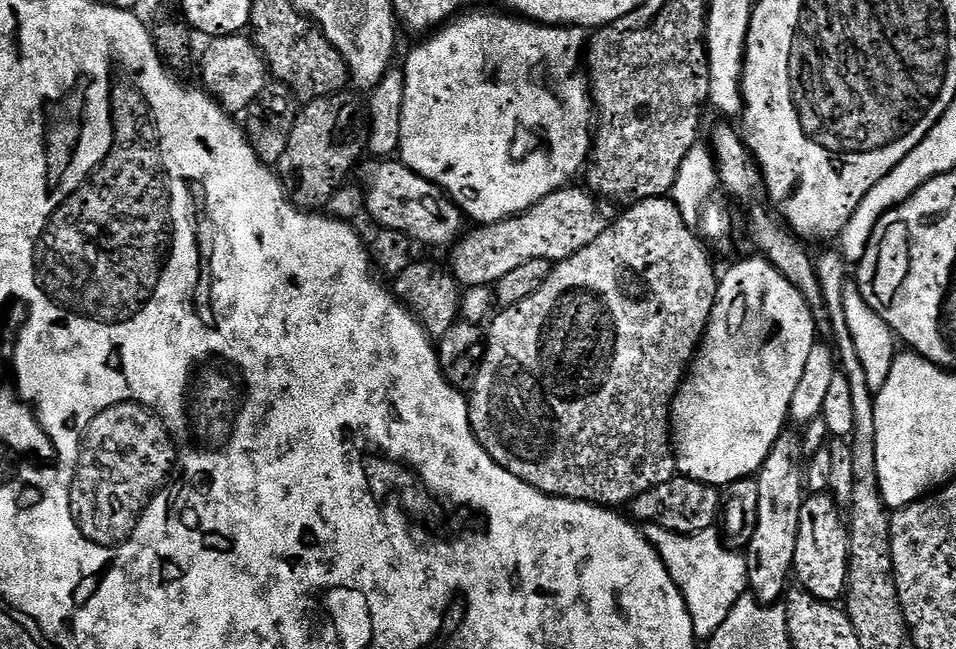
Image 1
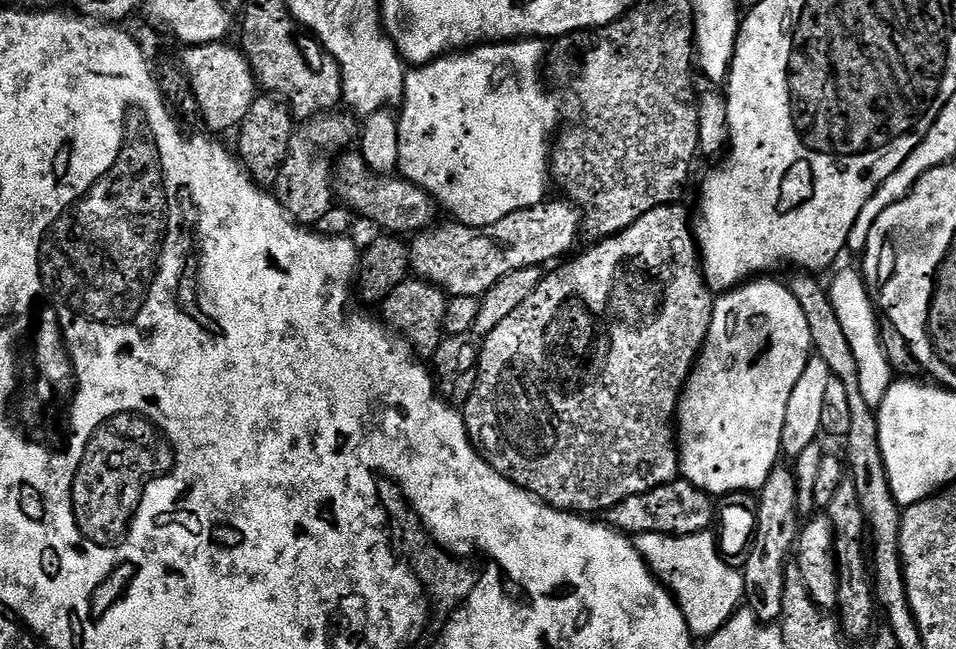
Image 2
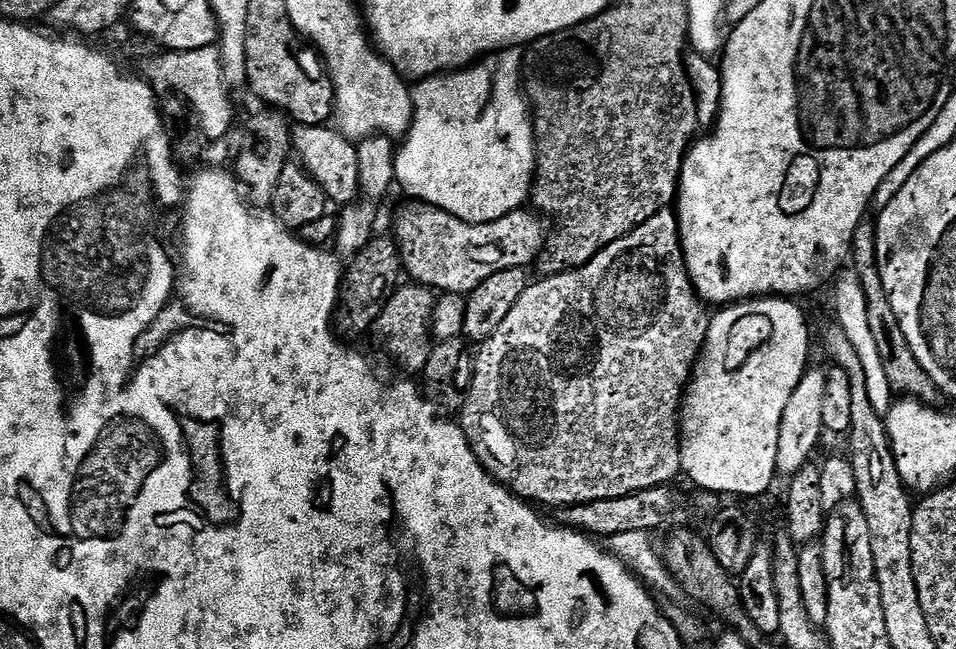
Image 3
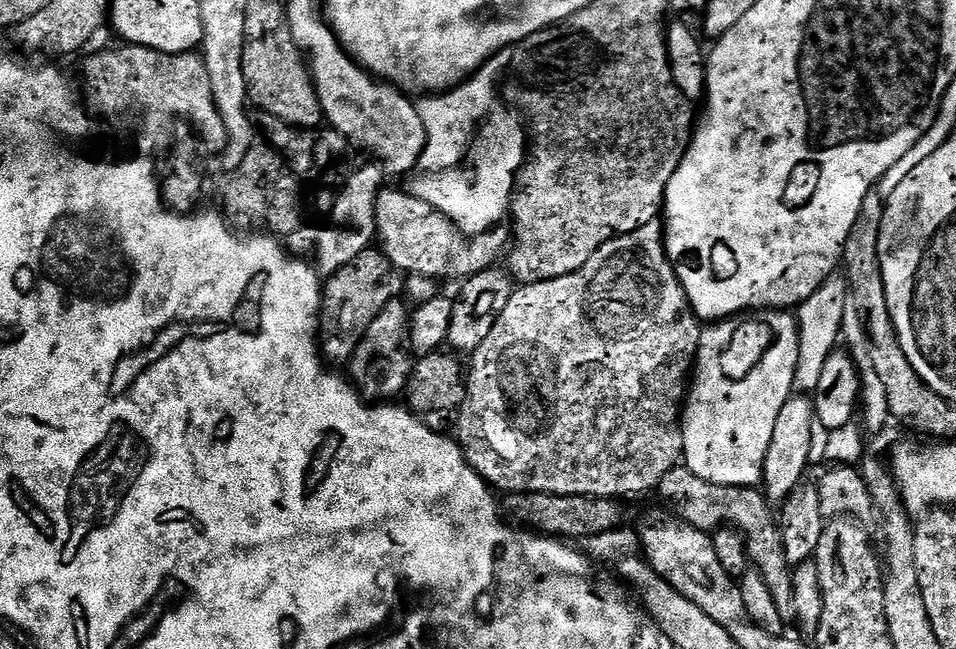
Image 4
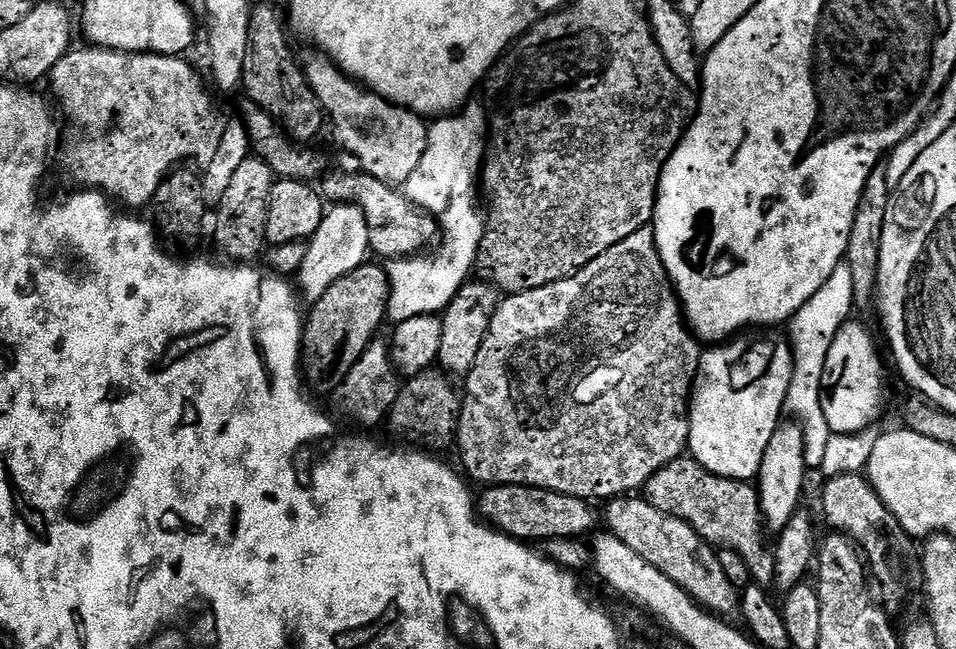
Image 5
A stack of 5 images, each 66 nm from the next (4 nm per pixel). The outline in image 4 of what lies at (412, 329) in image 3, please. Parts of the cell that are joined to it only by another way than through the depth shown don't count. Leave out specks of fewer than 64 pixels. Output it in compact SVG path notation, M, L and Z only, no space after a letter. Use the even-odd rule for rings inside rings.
M394 298L384 307L382 314L378 314L378 318L374 318L374 322L366 326L366 334L362 334L351 360L346 365L351 383L365 400L392 402L397 399L399 392L401 395L407 389L414 363L414 356L408 345L409 319L410 308L400 298Z

